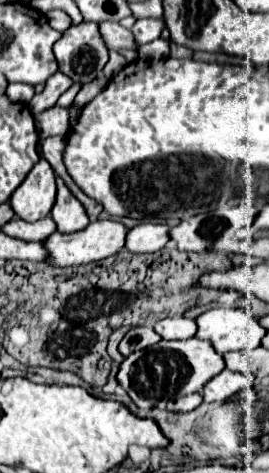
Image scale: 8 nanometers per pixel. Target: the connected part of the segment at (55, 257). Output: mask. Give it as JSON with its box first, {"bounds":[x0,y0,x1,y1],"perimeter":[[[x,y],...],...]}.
{"bounds":[42,221,126,267],"perimeter":[[[94,221],[90,223],[86,229],[70,233],[70,235],[62,235],[62,233],[52,233],[46,241],[42,241],[42,245],[46,247],[50,259],[46,259],[48,263],[54,265],[62,265],[62,267],[74,267],[74,265],[86,265],[86,263],[94,263],[100,259],[106,259],[114,253],[118,253],[124,247],[124,237],[126,237],[126,227],[118,221]]]}

